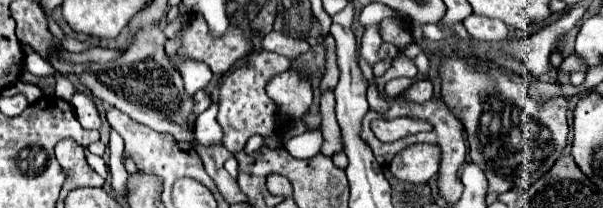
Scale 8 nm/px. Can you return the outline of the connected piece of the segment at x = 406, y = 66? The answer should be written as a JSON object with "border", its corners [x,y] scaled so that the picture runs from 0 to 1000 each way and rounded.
{"border":[[[670,255],[657,264],[653,293],[650,293],[650,322],[637,351],[637,370],[624,370],[624,399],[627,399],[627,428],[633,438],[637,428],[637,399],[653,380],[653,370],[690,370],[690,313],[680,274],[673,274]]]}

